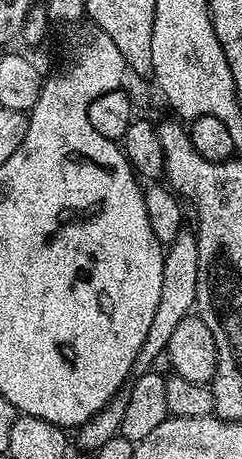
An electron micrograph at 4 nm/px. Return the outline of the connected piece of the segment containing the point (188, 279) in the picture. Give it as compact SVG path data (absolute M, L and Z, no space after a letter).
M183 229L165 248L162 256L164 273L160 281L160 301L156 305L156 314L152 316L152 326L148 328L148 337L140 349L142 359L136 357L135 363L142 363L142 367L150 367L155 356L166 351L168 341L172 337L172 329L186 315L195 310L198 301L198 274L200 273L200 249L198 236L193 230Z

